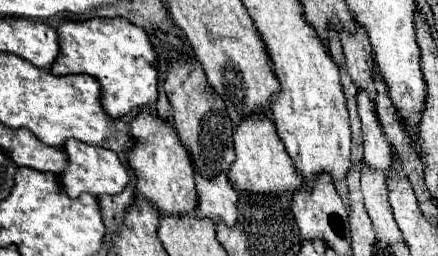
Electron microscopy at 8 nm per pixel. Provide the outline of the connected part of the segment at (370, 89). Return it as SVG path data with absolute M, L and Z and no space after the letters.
M357 27L355 33L341 31L339 37L341 37L343 53L345 53L345 65L347 65L347 71L353 79L357 91L365 91L375 107L377 89L375 89L373 73L379 69L377 69L377 63L373 59L373 49L371 49L371 43L367 39L367 33L361 27Z

